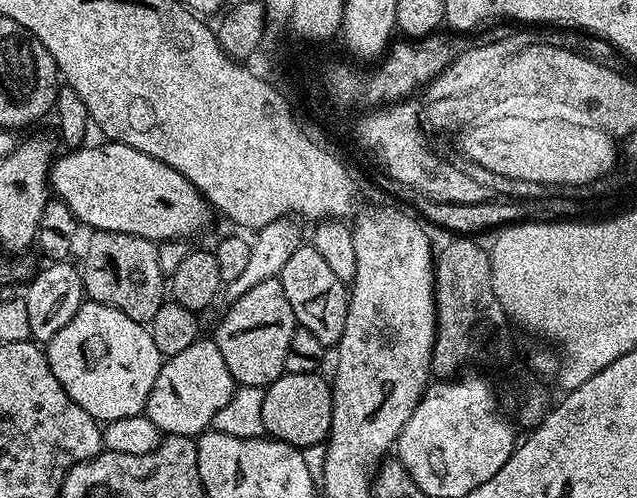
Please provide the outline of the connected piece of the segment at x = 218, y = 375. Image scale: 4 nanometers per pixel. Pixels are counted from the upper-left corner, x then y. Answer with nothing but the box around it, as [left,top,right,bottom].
[144,338,234,438]

